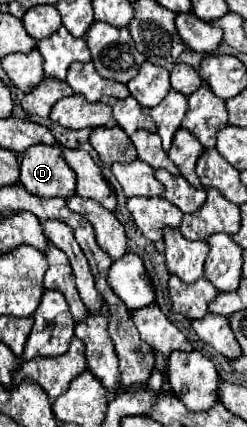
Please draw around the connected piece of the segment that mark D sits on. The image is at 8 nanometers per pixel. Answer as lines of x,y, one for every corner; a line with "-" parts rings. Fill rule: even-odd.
32,146
28,154
20,156
20,184
40,198
72,198
76,194
76,176
70,166
60,158
60,146

